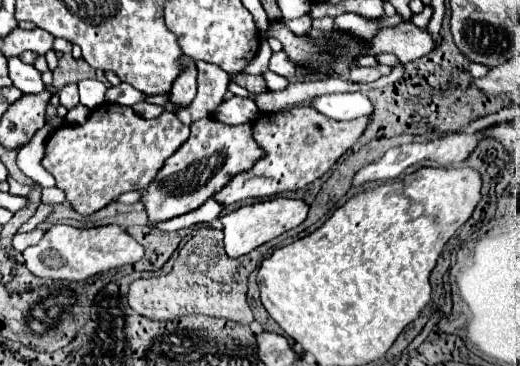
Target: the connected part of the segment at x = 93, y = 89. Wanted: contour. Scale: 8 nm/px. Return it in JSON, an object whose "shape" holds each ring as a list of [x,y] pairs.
{"shape":[[[84,80],[78,84],[78,88],[80,88],[80,104],[84,104],[86,108],[94,110],[104,102],[106,86],[100,80]]]}

